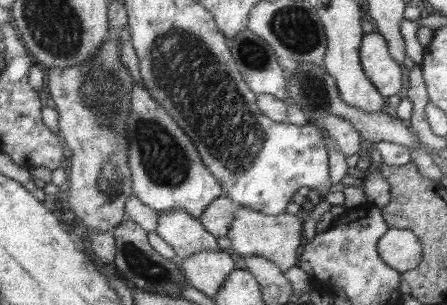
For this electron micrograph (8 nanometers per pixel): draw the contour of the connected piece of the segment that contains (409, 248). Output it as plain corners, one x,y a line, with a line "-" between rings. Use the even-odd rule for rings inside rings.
388,228
376,248
384,263
401,274
420,266
423,257
420,240
409,230

